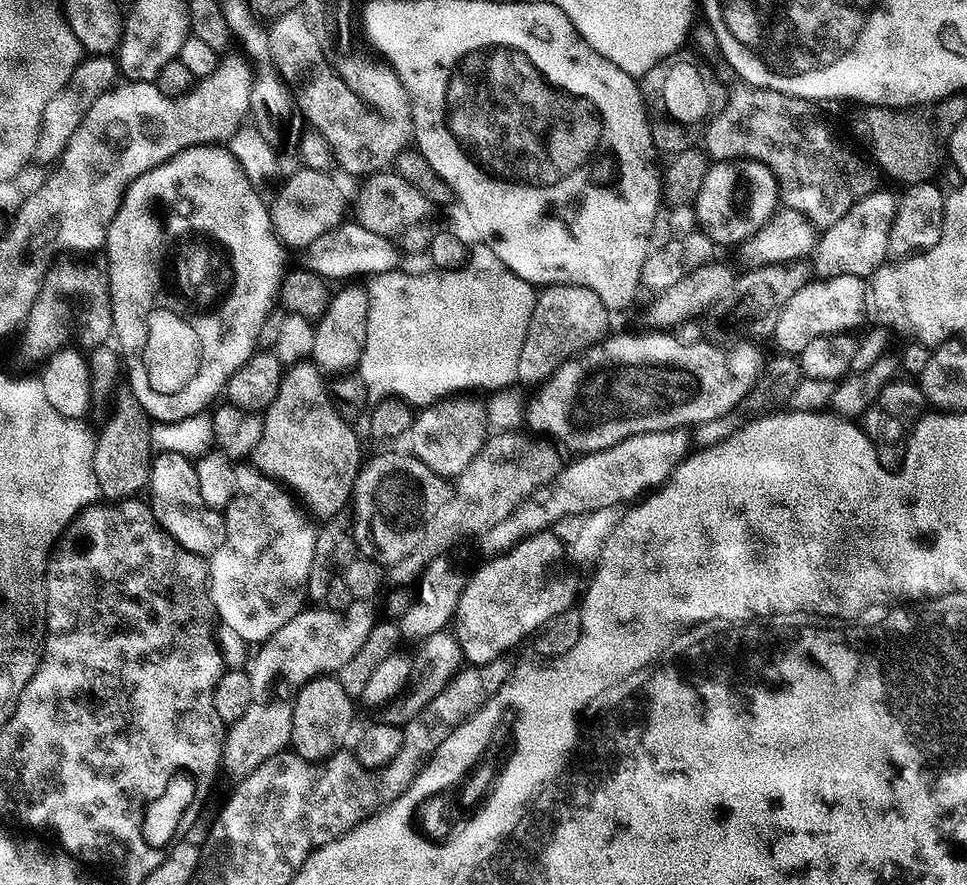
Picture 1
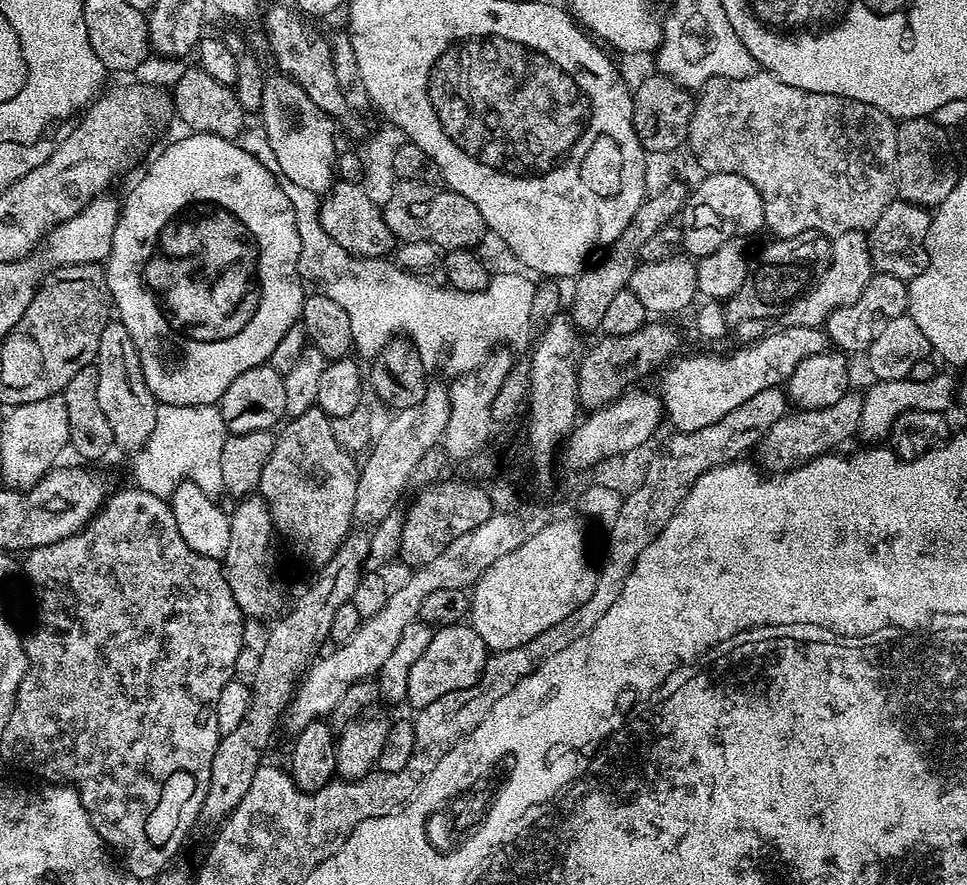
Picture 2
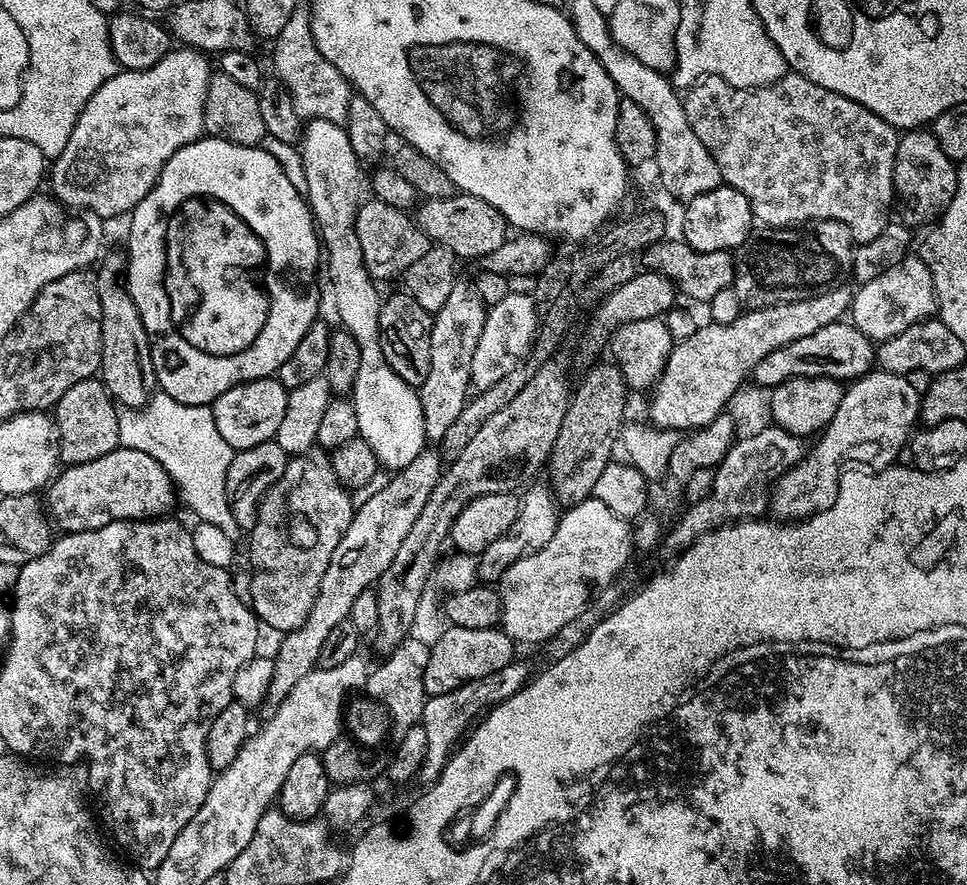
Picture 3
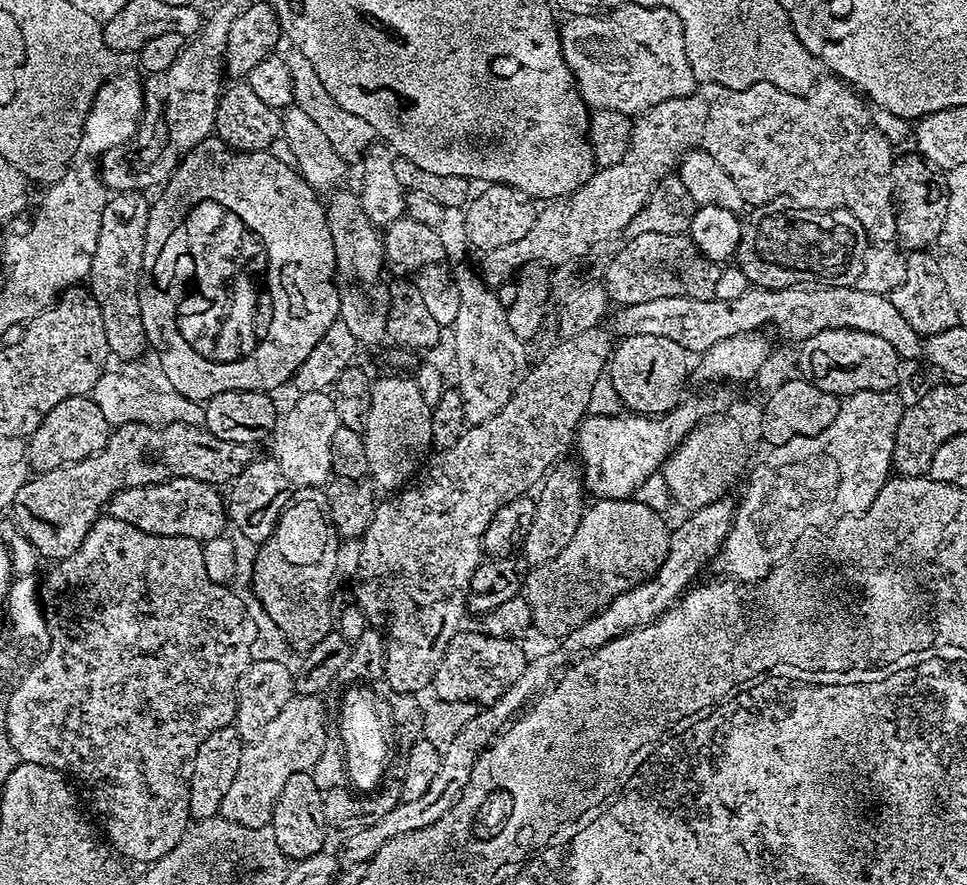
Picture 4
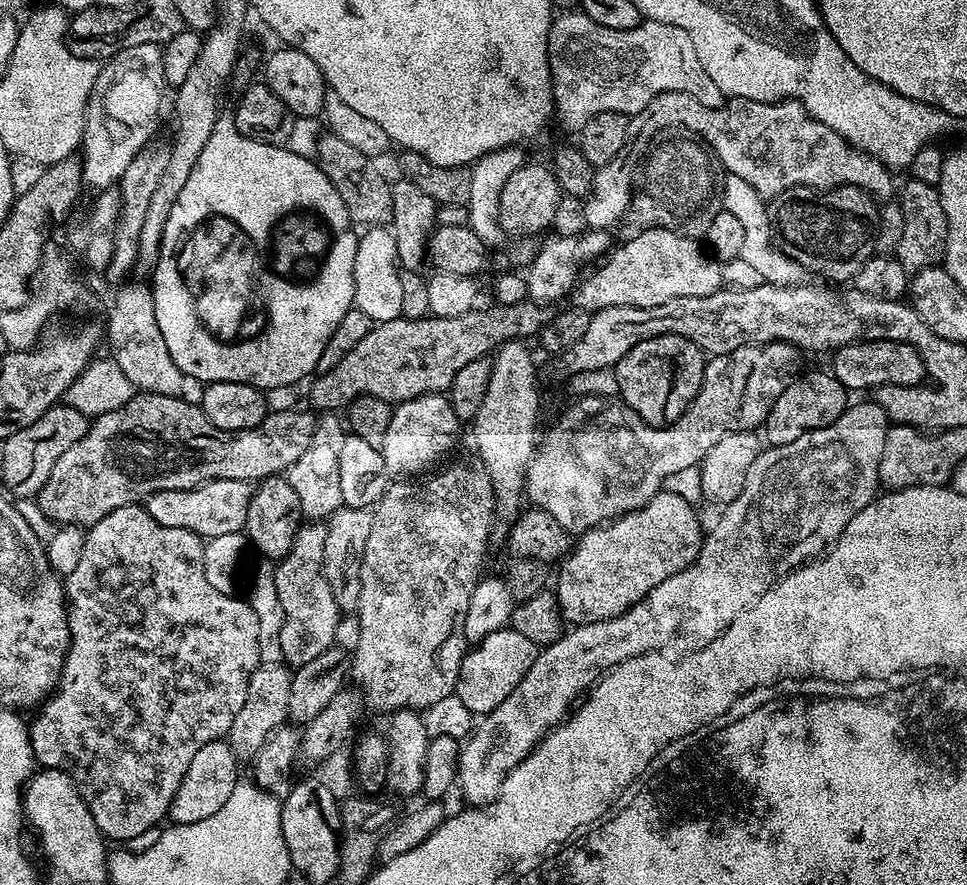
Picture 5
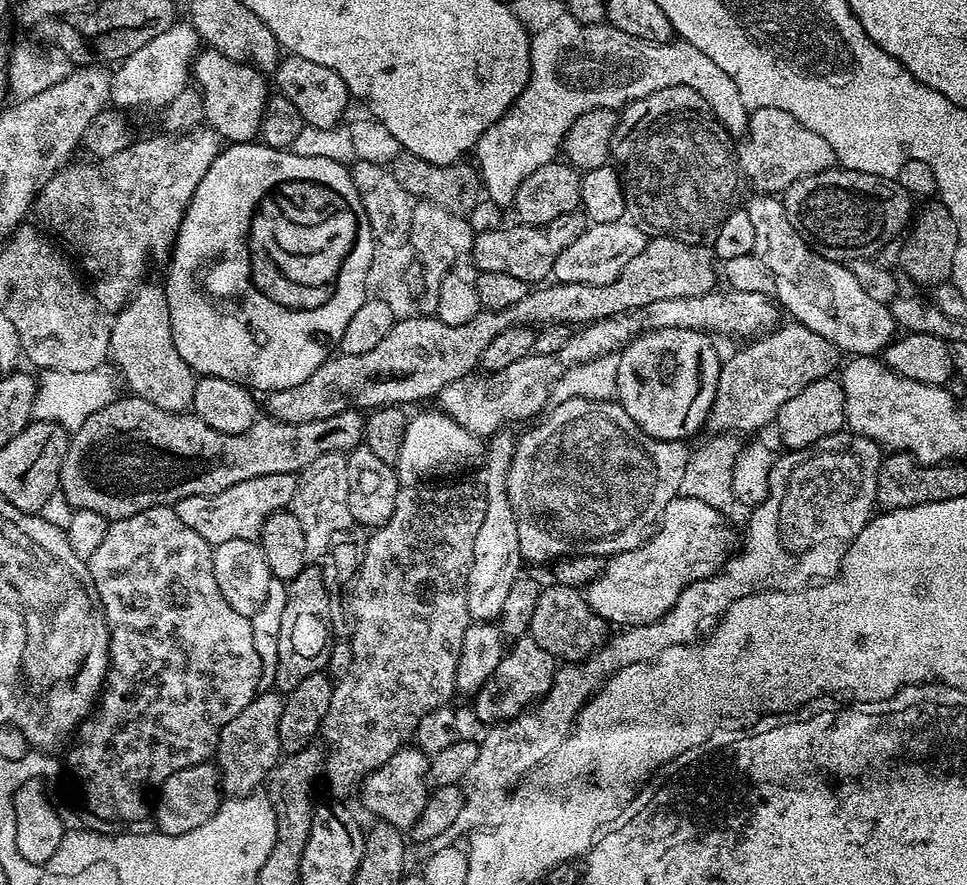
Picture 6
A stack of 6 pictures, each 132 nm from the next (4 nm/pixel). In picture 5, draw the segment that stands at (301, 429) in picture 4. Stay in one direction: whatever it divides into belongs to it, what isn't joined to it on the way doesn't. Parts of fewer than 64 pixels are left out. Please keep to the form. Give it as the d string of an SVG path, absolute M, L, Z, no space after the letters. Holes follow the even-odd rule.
M324 414L317 419L316 432L310 438L310 446L294 466L287 470L290 486L294 486L294 494L298 494L301 513L312 520L327 521L332 513L337 512L344 504L342 485L338 479L338 457L342 451L342 442L346 435L346 424L336 414Z

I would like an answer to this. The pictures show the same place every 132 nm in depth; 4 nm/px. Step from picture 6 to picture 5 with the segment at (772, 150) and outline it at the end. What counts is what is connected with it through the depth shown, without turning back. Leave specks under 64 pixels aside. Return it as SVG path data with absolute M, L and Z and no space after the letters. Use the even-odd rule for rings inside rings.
M663 92L653 98L642 111L631 117L636 121L636 128L652 128L652 124L672 124L672 120L680 120L680 124L688 124L688 128L696 128L702 133L702 141L710 149L711 155L725 169L727 175L737 176L750 182L754 190L765 198L780 196L788 188L815 188L827 190L840 188L849 184L855 188L872 190L876 184L874 196L877 201L893 199L892 176L889 165L880 163L872 156L866 155L860 148L855 148L847 140L841 139L839 134L830 130L822 122L814 119L797 100L771 100L770 102L754 102L750 98L737 96L725 99L721 108L702 106L698 98L685 92Z

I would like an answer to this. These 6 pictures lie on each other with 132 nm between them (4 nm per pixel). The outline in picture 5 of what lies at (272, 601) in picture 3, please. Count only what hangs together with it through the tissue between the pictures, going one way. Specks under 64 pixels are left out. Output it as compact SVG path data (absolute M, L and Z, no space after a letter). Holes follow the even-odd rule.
M297 538L292 549L275 565L275 570L274 586L278 586L278 602L282 602L284 611L280 631L283 663L297 669L335 645L342 609L336 601L337 589L324 573L323 543L307 544L304 538Z

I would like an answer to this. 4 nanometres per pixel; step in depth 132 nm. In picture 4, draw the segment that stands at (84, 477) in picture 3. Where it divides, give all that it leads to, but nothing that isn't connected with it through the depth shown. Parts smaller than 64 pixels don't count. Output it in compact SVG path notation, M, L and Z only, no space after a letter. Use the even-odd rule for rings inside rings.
M179 476L173 480L164 480L160 484L122 490L109 500L106 512L116 520L138 526L138 530L146 530L146 534L185 536L203 542L223 536L226 532L226 500L220 490L207 480Z

